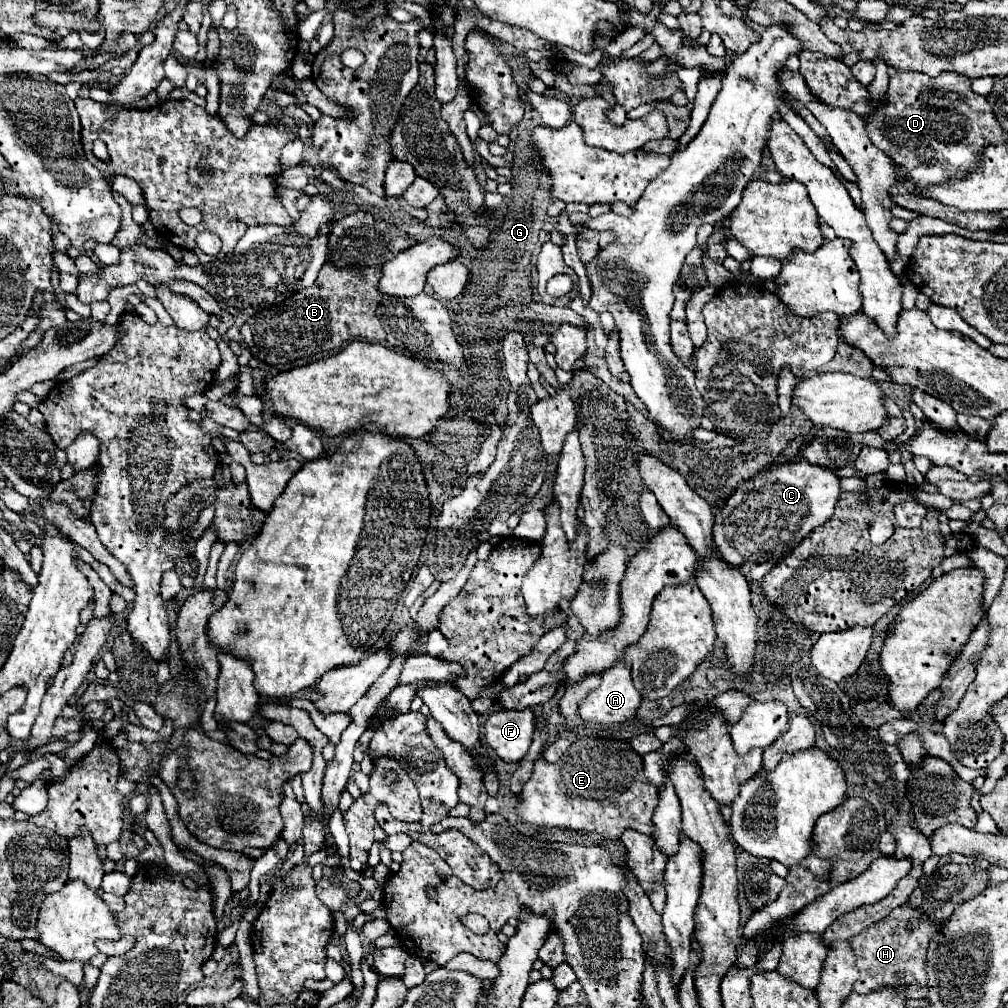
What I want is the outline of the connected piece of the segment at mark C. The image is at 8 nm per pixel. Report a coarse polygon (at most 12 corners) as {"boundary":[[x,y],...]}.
{"boundary":[[796,460],[746,480],[714,516],[714,554],[782,558],[826,524],[834,472]]}

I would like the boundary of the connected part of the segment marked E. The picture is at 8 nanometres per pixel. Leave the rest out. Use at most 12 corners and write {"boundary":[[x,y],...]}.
{"boundary":[[630,744],[536,760],[516,814],[536,828],[654,834],[658,788]]}

